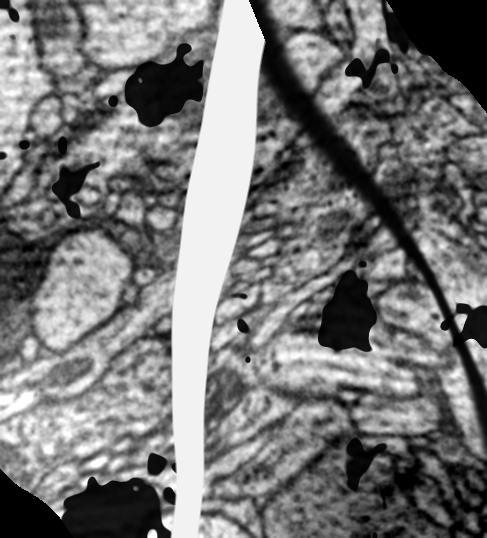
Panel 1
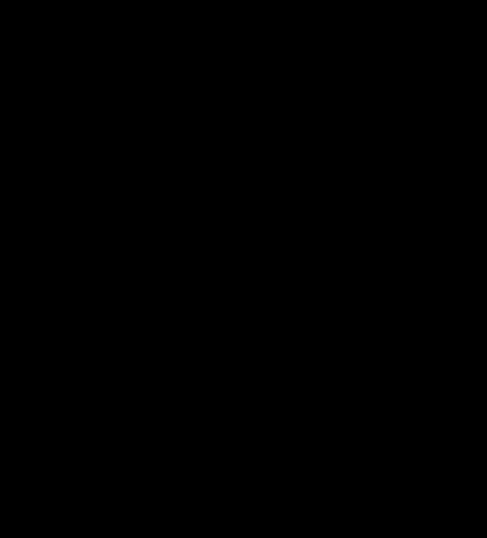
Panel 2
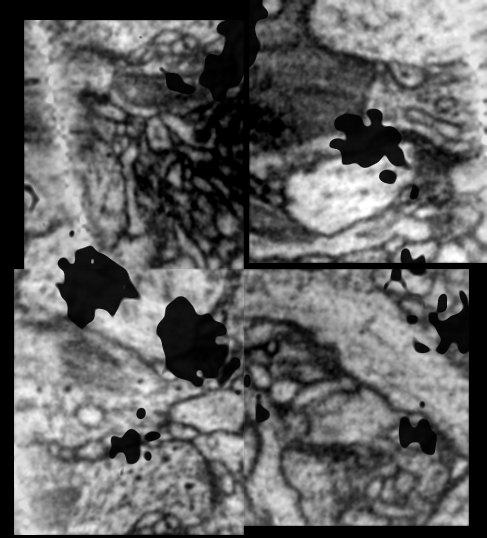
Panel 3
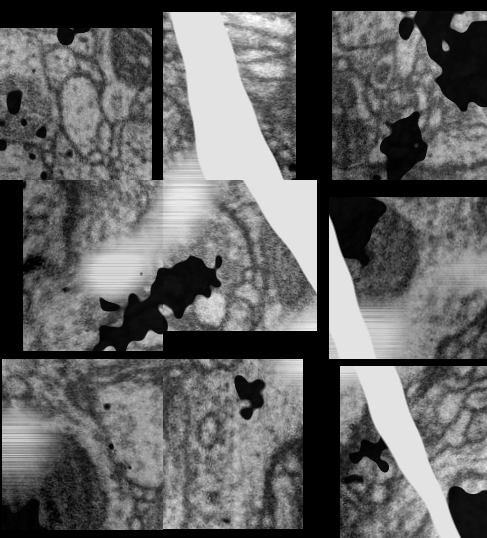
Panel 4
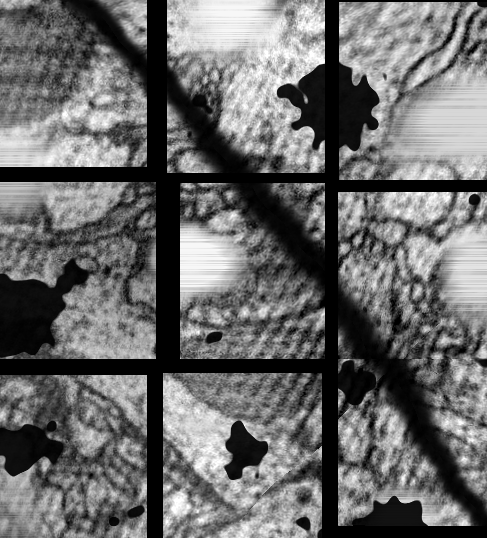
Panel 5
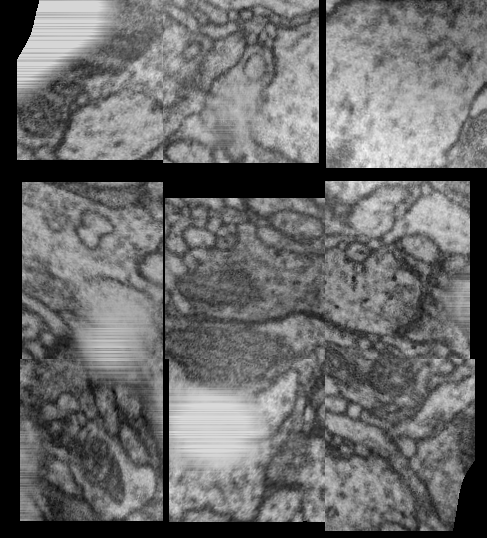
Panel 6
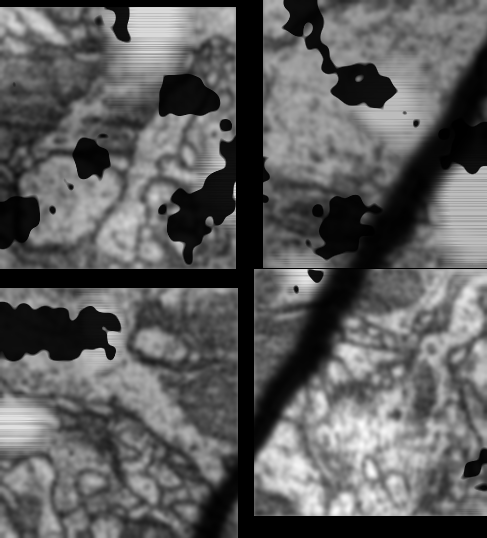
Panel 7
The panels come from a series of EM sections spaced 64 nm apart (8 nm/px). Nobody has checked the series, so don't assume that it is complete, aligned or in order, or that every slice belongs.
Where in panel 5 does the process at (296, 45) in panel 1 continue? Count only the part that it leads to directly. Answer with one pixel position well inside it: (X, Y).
(425, 201)

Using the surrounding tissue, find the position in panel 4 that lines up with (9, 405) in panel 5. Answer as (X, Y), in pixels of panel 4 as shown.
(385, 492)

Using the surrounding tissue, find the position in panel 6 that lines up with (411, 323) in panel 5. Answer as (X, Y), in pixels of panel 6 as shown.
(437, 334)

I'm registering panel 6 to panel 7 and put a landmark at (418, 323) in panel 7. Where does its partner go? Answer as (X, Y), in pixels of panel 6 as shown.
(389, 412)

